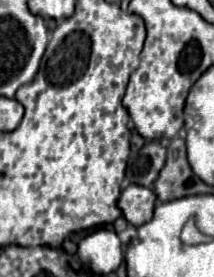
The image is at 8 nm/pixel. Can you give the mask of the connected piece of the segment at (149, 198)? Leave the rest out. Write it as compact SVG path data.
M130 184L128 188L124 188L118 200L122 216L136 228L152 218L154 204L156 194L152 192L152 188L140 188L138 184Z

